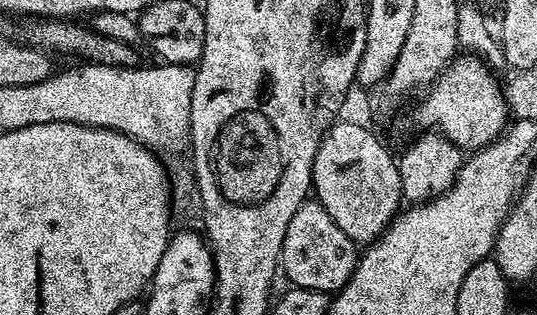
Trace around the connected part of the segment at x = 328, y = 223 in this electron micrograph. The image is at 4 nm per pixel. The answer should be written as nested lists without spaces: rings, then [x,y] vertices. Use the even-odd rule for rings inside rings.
[[[306,199],[299,210],[295,210],[283,238],[279,265],[280,271],[289,279],[288,283],[292,287],[336,294],[351,278],[358,259],[358,245],[347,238],[347,234],[343,234],[339,226],[335,226],[331,214],[327,214],[327,210],[323,210],[316,199]]]

